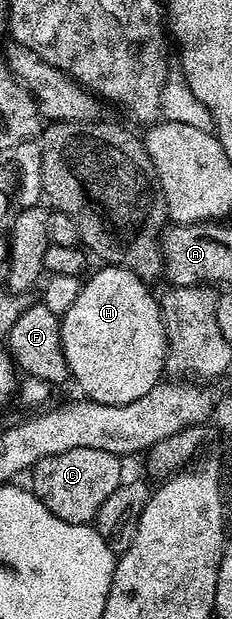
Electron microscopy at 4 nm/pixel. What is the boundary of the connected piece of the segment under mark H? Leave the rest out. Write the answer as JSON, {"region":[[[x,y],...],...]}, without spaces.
{"region":[[[105,265],[100,269],[84,280],[75,305],[60,316],[61,344],[72,382],[77,382],[88,398],[95,403],[127,405],[162,382],[167,344],[161,304],[158,296],[145,288],[146,280],[127,268]]]}

